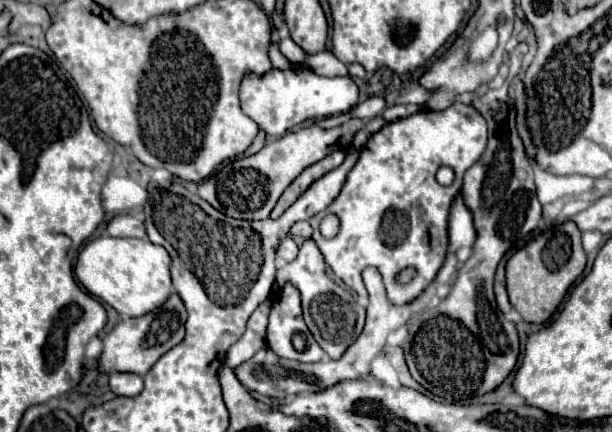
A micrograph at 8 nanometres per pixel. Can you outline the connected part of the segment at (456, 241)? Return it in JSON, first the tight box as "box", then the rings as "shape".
{"box":[449,195,475,253],"shape":[[[457,195],[449,213],[449,251],[455,253],[459,247],[471,247],[473,241],[475,241],[475,227],[471,213],[463,205],[461,195]]]}

